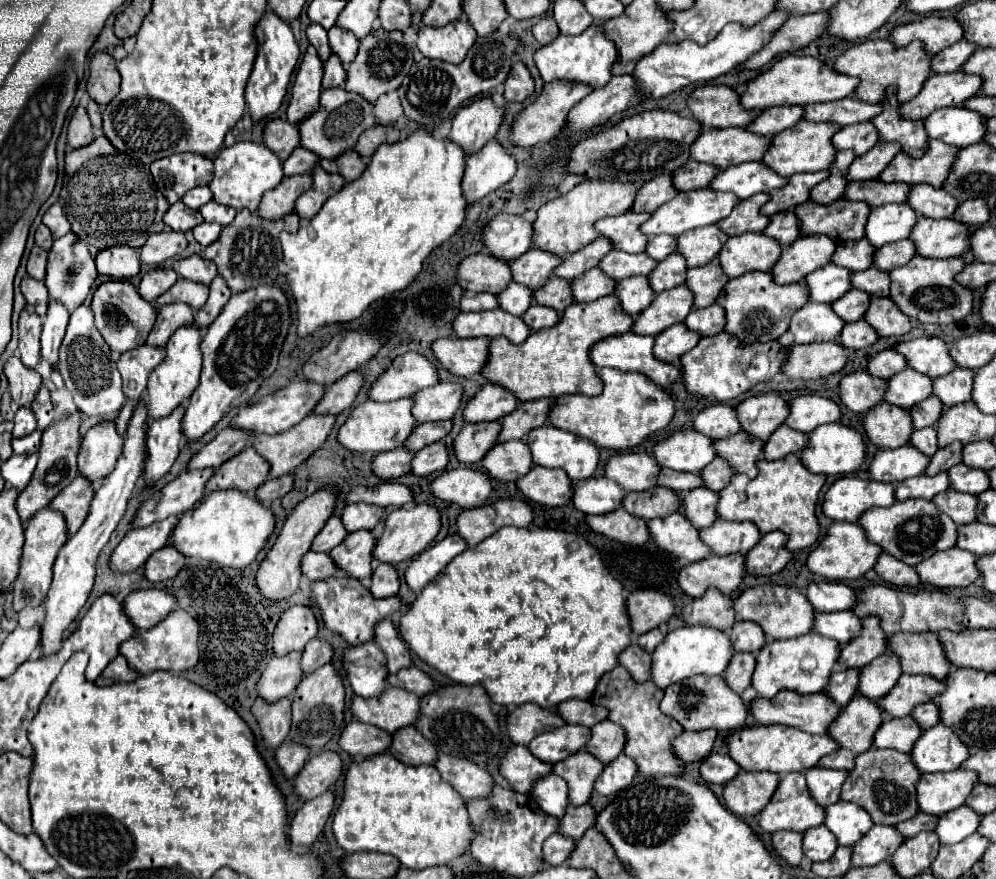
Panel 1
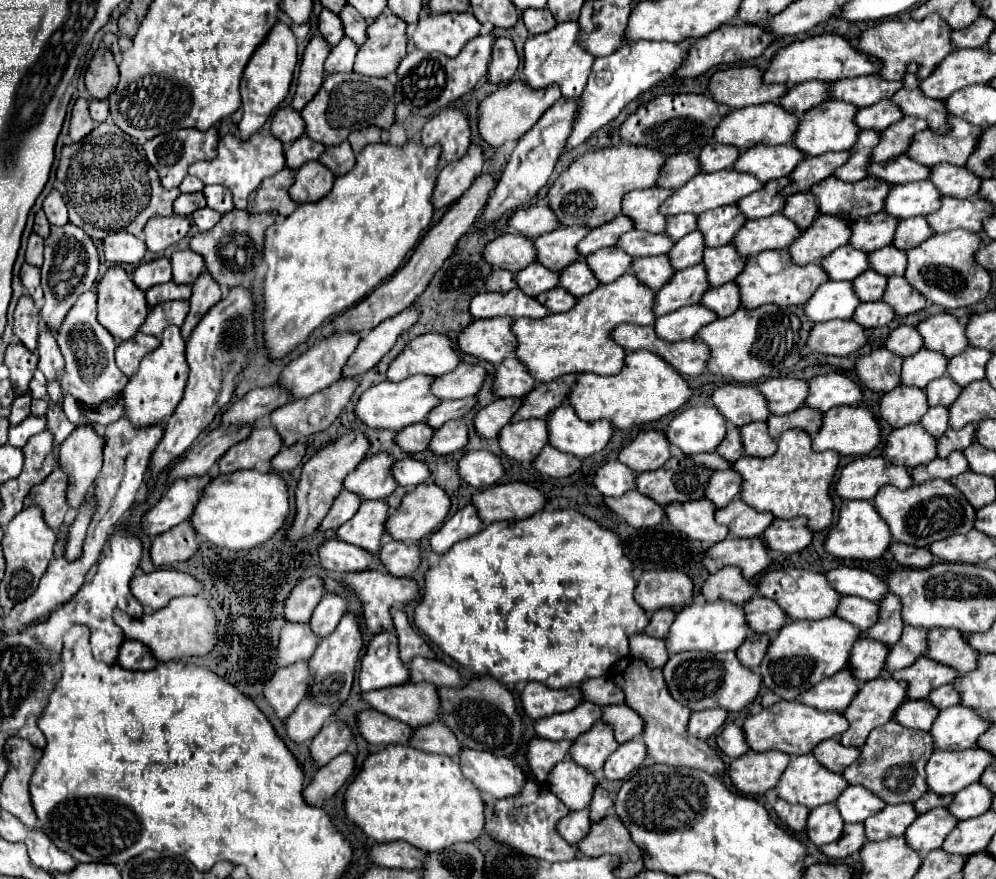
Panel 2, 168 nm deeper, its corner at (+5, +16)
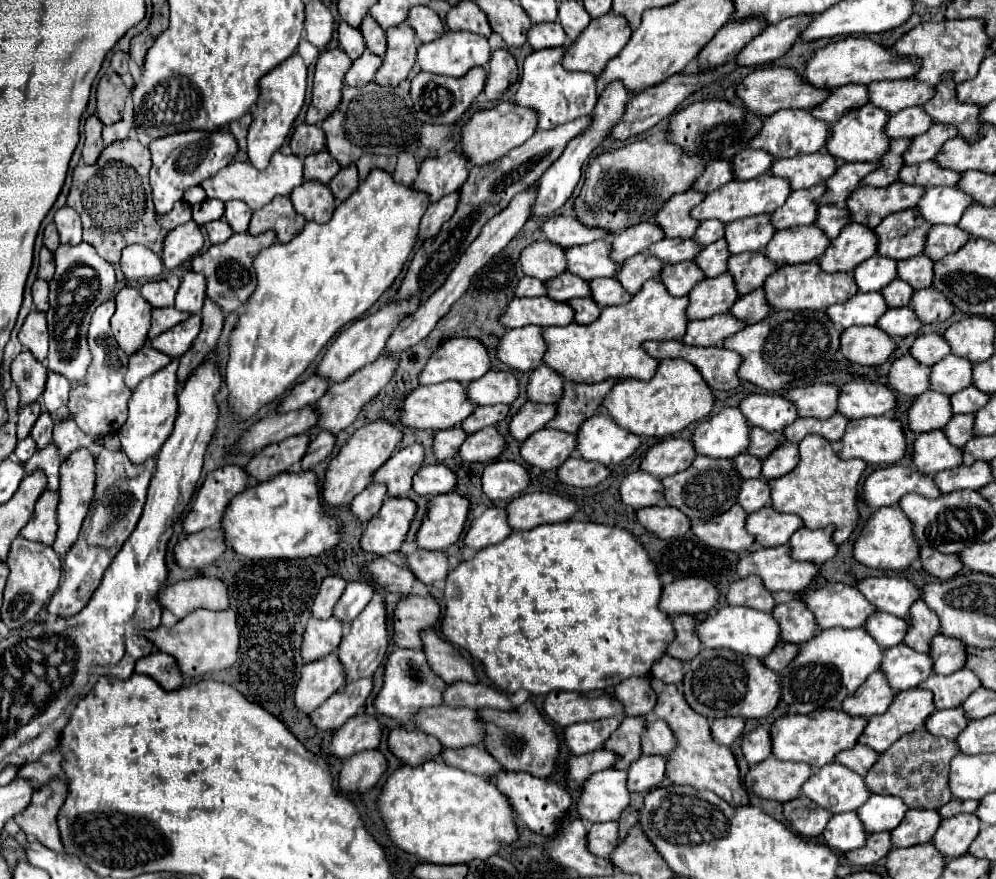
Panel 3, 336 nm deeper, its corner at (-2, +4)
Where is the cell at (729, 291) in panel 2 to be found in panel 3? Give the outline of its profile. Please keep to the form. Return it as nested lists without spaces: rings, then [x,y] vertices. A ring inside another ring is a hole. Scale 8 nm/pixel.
[[[759,288],[747,296],[741,296],[735,302],[735,308],[731,308],[731,314],[739,320],[743,320],[745,324],[755,324],[759,320],[763,320],[765,316],[771,314],[771,306],[767,312],[767,298],[765,298],[765,290]]]

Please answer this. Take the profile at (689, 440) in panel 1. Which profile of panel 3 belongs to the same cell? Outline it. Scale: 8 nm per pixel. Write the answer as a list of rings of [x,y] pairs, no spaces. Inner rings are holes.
[[[723,408],[693,432],[695,450],[713,458],[735,458],[747,450],[751,426],[739,408]]]

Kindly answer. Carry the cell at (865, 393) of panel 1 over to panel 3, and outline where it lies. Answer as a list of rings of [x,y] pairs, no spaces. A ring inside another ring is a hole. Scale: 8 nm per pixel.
[[[905,354],[891,364],[889,382],[891,388],[899,394],[919,396],[929,390],[929,374],[931,366],[925,366],[919,360],[915,360],[911,354]]]

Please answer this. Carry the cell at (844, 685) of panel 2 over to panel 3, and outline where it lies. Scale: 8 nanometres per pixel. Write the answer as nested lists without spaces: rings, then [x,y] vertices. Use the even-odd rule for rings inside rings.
[[[875,672],[875,676],[871,676],[871,680],[867,680],[859,692],[855,692],[855,696],[849,696],[843,702],[843,710],[851,712],[853,716],[883,714],[887,712],[895,694],[897,692],[889,686],[887,676],[883,672]]]

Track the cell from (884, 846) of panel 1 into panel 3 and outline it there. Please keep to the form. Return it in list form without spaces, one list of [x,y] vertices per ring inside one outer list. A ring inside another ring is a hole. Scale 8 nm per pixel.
[[[909,810],[903,824],[893,830],[893,846],[905,848],[931,842],[941,820],[937,810]]]

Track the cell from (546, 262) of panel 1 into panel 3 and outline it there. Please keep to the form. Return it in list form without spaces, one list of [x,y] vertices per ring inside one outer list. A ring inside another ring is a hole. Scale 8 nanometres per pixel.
[[[595,240],[591,244],[573,246],[565,250],[569,260],[569,272],[575,272],[583,280],[595,280],[601,276],[617,276],[621,264],[611,258],[611,244]]]

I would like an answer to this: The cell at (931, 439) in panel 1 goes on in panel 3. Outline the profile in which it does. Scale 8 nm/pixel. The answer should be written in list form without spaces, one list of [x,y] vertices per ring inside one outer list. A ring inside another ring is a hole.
[[[957,414],[951,424],[947,424],[945,434],[951,440],[951,444],[957,444],[959,448],[963,448],[975,434],[973,434],[973,422],[975,422],[975,414]]]

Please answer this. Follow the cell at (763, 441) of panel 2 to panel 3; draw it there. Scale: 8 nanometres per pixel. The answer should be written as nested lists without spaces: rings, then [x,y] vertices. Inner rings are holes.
[[[787,442],[779,452],[773,452],[763,460],[763,478],[765,480],[775,480],[785,474],[789,474],[795,466],[799,464],[799,450],[795,444]]]

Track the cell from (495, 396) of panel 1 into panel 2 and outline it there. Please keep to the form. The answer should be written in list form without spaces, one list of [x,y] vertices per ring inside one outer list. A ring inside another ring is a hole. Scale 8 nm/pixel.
[[[506,356],[494,372],[492,392],[496,398],[522,398],[534,388],[534,384],[536,382],[528,376],[528,372],[524,372],[524,364],[520,364],[514,356]]]

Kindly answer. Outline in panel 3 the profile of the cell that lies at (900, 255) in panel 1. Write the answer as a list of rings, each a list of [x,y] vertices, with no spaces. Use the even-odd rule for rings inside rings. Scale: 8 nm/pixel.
[[[933,226],[927,244],[925,244],[925,254],[931,256],[933,260],[941,260],[947,254],[957,252],[965,242],[969,240],[969,232],[961,230],[959,226]]]

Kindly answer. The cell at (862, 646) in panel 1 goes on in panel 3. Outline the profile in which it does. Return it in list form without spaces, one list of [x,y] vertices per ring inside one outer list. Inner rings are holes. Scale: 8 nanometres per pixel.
[[[919,598],[911,606],[909,622],[911,622],[911,628],[907,630],[905,644],[915,648],[917,652],[929,652],[931,640],[935,638],[935,634],[939,632],[939,626],[941,626],[937,614],[931,608],[927,608],[927,604]]]

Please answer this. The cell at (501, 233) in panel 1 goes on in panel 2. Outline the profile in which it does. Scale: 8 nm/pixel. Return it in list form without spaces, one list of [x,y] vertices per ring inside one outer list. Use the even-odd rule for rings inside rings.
[[[532,204],[532,206],[524,206],[512,212],[508,226],[526,238],[536,238],[558,228],[560,224],[556,224],[556,216],[550,212],[548,206]]]

